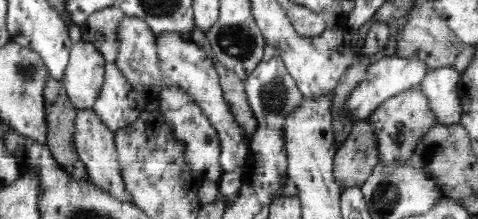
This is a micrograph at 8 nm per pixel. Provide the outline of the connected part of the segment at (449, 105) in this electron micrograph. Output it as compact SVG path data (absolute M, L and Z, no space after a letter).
M453 66L428 68L423 81L417 86L426 95L437 124L459 124L461 100L458 94L459 72Z

